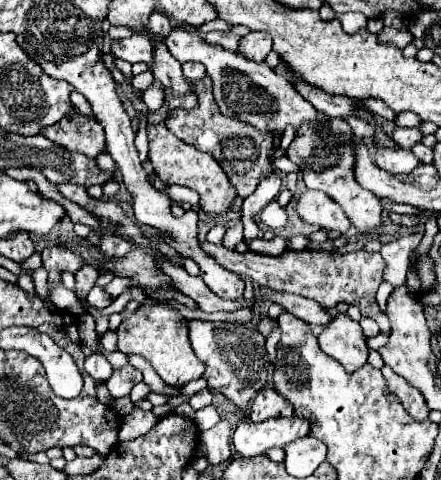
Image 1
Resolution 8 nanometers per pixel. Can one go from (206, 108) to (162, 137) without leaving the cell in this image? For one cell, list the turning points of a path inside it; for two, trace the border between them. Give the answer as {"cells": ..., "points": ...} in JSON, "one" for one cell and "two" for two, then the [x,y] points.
{"cells":"two","points":[[165,121],[166,128],[174,136],[183,140],[186,144],[195,146],[202,152],[211,154],[226,173],[232,186],[234,186]]}

